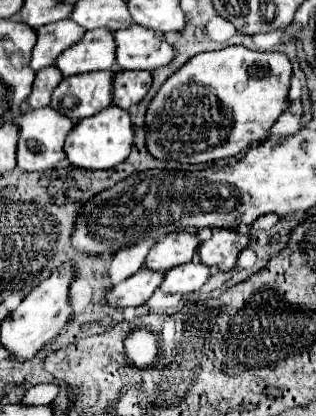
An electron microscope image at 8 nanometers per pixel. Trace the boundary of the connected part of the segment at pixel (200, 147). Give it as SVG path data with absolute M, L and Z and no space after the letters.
M227 46L217 52L203 52L189 58L179 72L171 74L159 88L145 112L145 146L157 160L181 164L205 164L245 152L253 142L265 138L273 122L287 110L291 62L281 52L255 52L245 46Z

